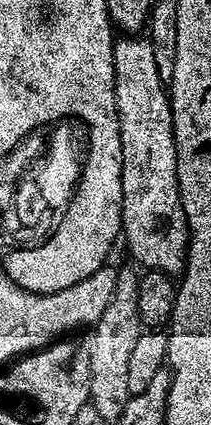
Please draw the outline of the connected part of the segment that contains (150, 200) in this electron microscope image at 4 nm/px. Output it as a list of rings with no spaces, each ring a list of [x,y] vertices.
[[[119,36],[116,37],[113,48],[113,72],[115,73],[115,103],[117,104],[117,116],[121,128],[121,192],[123,193],[123,228],[122,241],[127,241],[127,250],[147,270],[159,270],[163,274],[172,276],[182,275],[183,268],[187,264],[187,217],[185,208],[181,204],[181,192],[177,184],[177,152],[175,151],[175,129],[173,129],[173,116],[171,115],[171,100],[165,84],[157,74],[156,59],[153,57],[153,45],[147,36]]]

